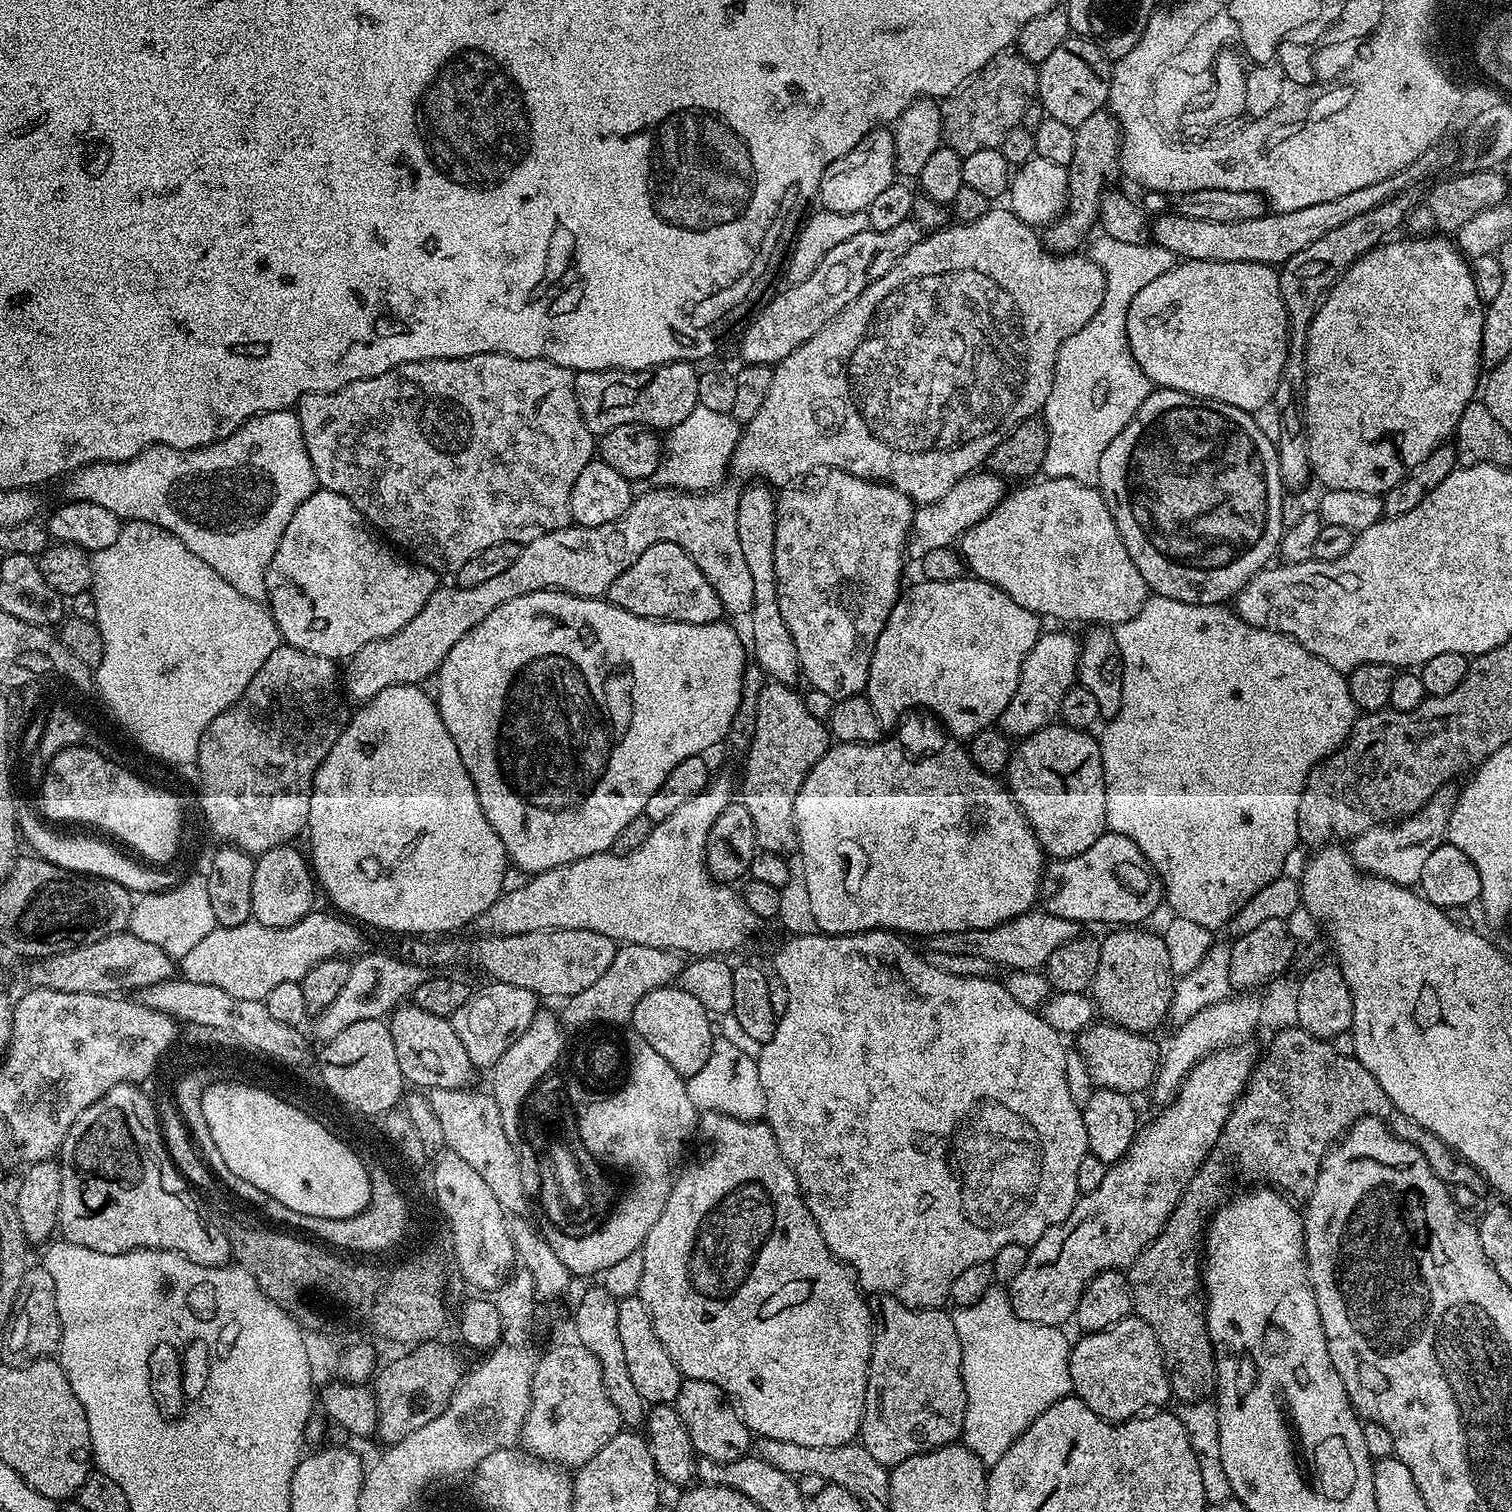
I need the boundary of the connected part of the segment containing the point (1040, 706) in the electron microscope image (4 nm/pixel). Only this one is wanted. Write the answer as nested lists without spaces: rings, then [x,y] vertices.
[[[1041,631],[1030,654],[1022,662],[1022,674],[1018,678],[1018,690],[1014,698],[1002,710],[998,721],[1000,731],[1010,738],[1023,738],[1042,730],[1057,719],[1062,698],[1077,683],[1076,667],[1080,661],[1080,644],[1068,632]]]

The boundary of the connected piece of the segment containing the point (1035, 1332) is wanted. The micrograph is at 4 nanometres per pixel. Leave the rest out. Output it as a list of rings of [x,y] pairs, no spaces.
[[[993,1286],[974,1306],[956,1308],[951,1313],[958,1342],[962,1342],[962,1382],[966,1390],[966,1422],[962,1443],[984,1465],[991,1466],[1010,1450],[1010,1446],[1054,1402],[1072,1392],[1072,1379],[1068,1365],[1070,1339],[1063,1327],[1054,1324],[1035,1324],[1018,1318],[1012,1308],[1012,1297],[1003,1287]]]

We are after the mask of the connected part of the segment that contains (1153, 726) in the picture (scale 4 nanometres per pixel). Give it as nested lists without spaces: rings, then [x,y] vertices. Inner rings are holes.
[[[1153,595],[1142,606],[1142,610],[1138,610],[1138,614],[1134,614],[1134,618],[1130,618],[1126,622],[1115,625],[1114,635],[1118,642],[1118,650],[1122,654],[1122,662],[1124,663],[1124,673],[1122,674],[1122,706],[1118,710],[1118,714],[1114,719],[1107,721],[1103,726],[1104,733],[1099,733],[1098,739],[1100,742],[1100,753],[1102,754],[1102,766],[1104,767],[1104,785],[1106,786],[1106,822],[1111,831],[1122,834],[1126,838],[1130,838],[1130,842],[1134,842],[1134,846],[1138,846],[1138,850],[1142,850],[1142,854],[1148,859],[1148,863],[1156,871],[1160,878],[1162,888],[1162,896],[1173,908],[1175,915],[1182,919],[1190,919],[1193,922],[1198,922],[1199,926],[1204,926],[1211,930],[1217,930],[1229,923],[1234,914],[1238,914],[1238,910],[1242,910],[1242,906],[1246,906],[1246,902],[1250,902],[1250,898],[1254,898],[1254,894],[1258,894],[1258,890],[1262,890],[1262,886],[1270,886],[1270,882],[1274,882],[1285,871],[1284,863],[1288,860],[1288,855],[1292,852],[1292,847],[1298,844],[1300,840],[1300,827],[1298,826],[1298,802],[1300,795],[1304,789],[1304,783],[1308,780],[1308,775],[1312,773],[1312,767],[1325,760],[1327,756],[1331,756],[1344,745],[1344,741],[1352,732],[1358,719],[1358,709],[1354,698],[1350,694],[1350,686],[1345,673],[1338,671],[1334,666],[1330,666],[1330,662],[1322,662],[1322,658],[1318,658],[1314,654],[1310,654],[1310,650],[1306,650],[1298,642],[1294,642],[1288,636],[1283,636],[1282,633],[1273,630],[1272,628],[1256,628],[1252,624],[1248,624],[1241,617],[1236,615],[1231,607],[1224,604],[1187,604],[1186,602],[1178,602],[1171,600],[1165,596]]]

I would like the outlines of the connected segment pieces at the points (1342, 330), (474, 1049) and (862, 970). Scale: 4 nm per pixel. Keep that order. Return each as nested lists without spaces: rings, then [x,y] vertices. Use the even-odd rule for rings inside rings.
[[[1443,235],[1407,238],[1408,240],[1389,239],[1377,244],[1362,258],[1352,263],[1336,285],[1329,290],[1308,327],[1308,337],[1304,347],[1304,369],[1306,386],[1304,387],[1304,424],[1308,428],[1308,445],[1310,446],[1311,475],[1324,483],[1325,489],[1358,490],[1366,494],[1383,494],[1389,492],[1422,458],[1426,458],[1439,444],[1445,443],[1455,433],[1458,418],[1462,410],[1477,399],[1478,389],[1482,384],[1480,368],[1482,361],[1482,332],[1484,330],[1485,301],[1476,289],[1473,265],[1469,257],[1461,252],[1451,239]]]
[[[488,982],[481,992],[477,991],[467,1006],[455,1012],[450,1018],[454,1034],[462,1038],[470,1062],[477,1068],[491,1069],[493,1064],[526,1034],[526,1026],[534,1022],[538,1011],[538,998],[522,986],[510,986]]]
[[[873,930],[873,931],[870,931],[870,932],[853,932],[853,933],[851,933],[851,934],[849,934],[849,935],[846,935],[846,936],[833,936],[833,935],[831,935],[831,934],[815,934],[815,935],[807,935],[807,936],[799,936],[799,935],[789,935],[789,936],[788,936],[788,937],[787,937],[787,939],[788,939],[788,941],[786,941],[786,942],[785,942],[785,944],[784,944],[784,945],[782,945],[782,946],[781,946],[781,948],[780,948],[780,949],[778,949],[778,950],[777,950],[777,952],[776,952],[776,953],[774,953],[774,954],[773,954],[773,956],[772,956],[772,968],[773,968],[773,969],[772,969],[772,968],[771,968],[771,971],[772,971],[772,972],[773,972],[773,973],[774,973],[774,975],[776,975],[776,976],[777,976],[777,977],[778,977],[778,978],[780,978],[780,979],[781,979],[781,980],[782,980],[782,982],[784,982],[784,983],[785,983],[785,984],[786,984],[786,988],[787,988],[787,989],[788,989],[788,991],[789,991],[789,1004],[788,1004],[788,1005],[787,1005],[787,1006],[786,1006],[786,1012],[785,1012],[785,1014],[784,1014],[784,1016],[782,1016],[782,1017],[779,1017],[779,1020],[778,1020],[778,1023],[777,1023],[777,1025],[776,1025],[776,1033],[775,1033],[775,1034],[774,1034],[774,1038],[773,1038],[773,1039],[772,1039],[772,1040],[771,1040],[771,1041],[770,1041],[770,1042],[766,1042],[766,1043],[765,1043],[765,1044],[764,1044],[764,1045],[763,1045],[763,1048],[762,1048],[762,1050],[761,1050],[761,1052],[760,1052],[760,1054],[759,1054],[759,1056],[757,1056],[757,1057],[756,1057],[756,1065],[757,1065],[757,1066],[758,1066],[758,1078],[759,1078],[759,1079],[760,1079],[760,1081],[761,1081],[761,1082],[762,1082],[762,1094],[766,1094],[766,1110],[765,1110],[765,1112],[764,1112],[764,1114],[763,1114],[763,1119],[764,1119],[764,1120],[765,1120],[765,1121],[766,1121],[766,1122],[767,1122],[767,1123],[768,1123],[768,1125],[770,1125],[770,1126],[771,1126],[771,1127],[772,1127],[772,1133],[773,1133],[773,1134],[774,1134],[774,1138],[775,1138],[775,1139],[776,1139],[776,1141],[777,1141],[777,1142],[778,1142],[778,1150],[779,1150],[779,1151],[780,1151],[780,1153],[781,1153],[781,1154],[782,1154],[782,1158],[783,1158],[783,1159],[784,1159],[784,1161],[786,1161],[786,1162],[787,1162],[787,1164],[788,1164],[788,1165],[789,1165],[789,1166],[791,1166],[791,1167],[792,1167],[792,1173],[793,1173],[793,1174],[795,1174],[795,1176],[796,1176],[796,1181],[797,1181],[797,1182],[798,1182],[798,1186],[799,1186],[799,1187],[800,1187],[800,1195],[801,1195],[801,1196],[803,1196],[803,1198],[804,1198],[804,1201],[805,1201],[805,1202],[806,1202],[806,1206],[807,1206],[807,1207],[808,1207],[808,1209],[809,1209],[809,1210],[810,1210],[810,1214],[814,1214],[814,1222],[818,1222],[818,1230],[819,1230],[819,1231],[820,1231],[820,1233],[821,1233],[821,1234],[822,1234],[822,1238],[823,1238],[823,1239],[824,1239],[824,1241],[825,1241],[825,1242],[826,1242],[826,1246],[827,1246],[827,1247],[828,1247],[828,1249],[829,1249],[829,1250],[830,1250],[830,1251],[831,1251],[831,1252],[832,1252],[832,1253],[833,1253],[833,1254],[835,1254],[835,1255],[836,1255],[836,1259],[838,1259],[838,1260],[843,1260],[843,1261],[844,1261],[844,1263],[845,1263],[845,1264],[847,1264],[847,1265],[848,1265],[848,1267],[849,1267],[849,1268],[851,1268],[851,1269],[852,1269],[852,1271],[853,1271],[853,1273],[854,1273],[854,1275],[855,1275],[855,1277],[856,1277],[856,1279],[857,1279],[857,1281],[858,1281],[858,1283],[859,1283],[859,1285],[860,1285],[860,1287],[861,1287],[861,1289],[863,1289],[863,1291],[864,1291],[864,1292],[865,1292],[865,1293],[868,1293],[868,1294],[871,1294],[871,1292],[876,1292],[876,1293],[875,1293],[875,1294],[879,1294],[879,1295],[880,1295],[880,1296],[893,1296],[893,1297],[894,1297],[894,1299],[896,1299],[896,1300],[897,1300],[897,1301],[898,1301],[898,1302],[902,1302],[902,1303],[903,1303],[903,1304],[904,1304],[904,1305],[906,1305],[906,1306],[907,1306],[907,1308],[944,1308],[944,1307],[945,1307],[945,1304],[946,1304],[946,1301],[947,1301],[947,1300],[948,1300],[948,1291],[949,1291],[949,1290],[950,1290],[950,1286],[951,1286],[951,1285],[952,1285],[952,1283],[953,1283],[953,1282],[954,1282],[954,1278],[958,1278],[958,1274],[962,1274],[962,1270],[967,1270],[967,1269],[968,1269],[968,1268],[969,1268],[969,1267],[970,1267],[970,1266],[974,1266],[974,1265],[975,1265],[975,1264],[987,1264],[987,1263],[989,1263],[989,1262],[991,1262],[991,1261],[992,1261],[992,1260],[993,1260],[993,1259],[994,1259],[994,1258],[995,1258],[995,1255],[996,1255],[996,1254],[998,1254],[998,1250],[1000,1250],[1000,1249],[1002,1249],[1002,1248],[1003,1248],[1003,1247],[1004,1247],[1004,1246],[1006,1246],[1006,1245],[1007,1245],[1007,1244],[1008,1244],[1008,1243],[1018,1243],[1018,1244],[1022,1244],[1022,1245],[1025,1245],[1025,1246],[1031,1246],[1031,1245],[1034,1245],[1034,1244],[1036,1244],[1036,1243],[1037,1243],[1037,1242],[1038,1242],[1038,1238],[1042,1238],[1042,1234],[1046,1234],[1046,1230],[1047,1230],[1047,1229],[1048,1229],[1048,1228],[1053,1228],[1053,1227],[1054,1227],[1054,1226],[1058,1226],[1058,1225],[1059,1225],[1059,1224],[1061,1224],[1061,1223],[1062,1223],[1062,1222],[1063,1222],[1063,1220],[1064,1220],[1064,1219],[1065,1219],[1065,1218],[1067,1218],[1067,1217],[1068,1217],[1068,1216],[1069,1216],[1069,1214],[1071,1214],[1071,1213],[1072,1213],[1072,1211],[1073,1211],[1073,1210],[1074,1210],[1074,1206],[1075,1206],[1075,1205],[1076,1205],[1076,1202],[1077,1202],[1077,1199],[1078,1199],[1078,1166],[1079,1166],[1079,1164],[1080,1164],[1080,1163],[1082,1163],[1082,1158],[1083,1158],[1083,1157],[1084,1157],[1084,1156],[1087,1156],[1087,1155],[1089,1155],[1089,1150],[1088,1150],[1088,1139],[1087,1139],[1087,1138],[1086,1138],[1086,1126],[1085,1126],[1085,1125],[1084,1125],[1084,1113],[1083,1113],[1083,1111],[1081,1111],[1081,1109],[1079,1109],[1079,1108],[1077,1108],[1077,1107],[1076,1107],[1076,1103],[1075,1103],[1075,1102],[1074,1102],[1074,1098],[1070,1098],[1070,1090],[1069,1090],[1069,1088],[1067,1088],[1067,1086],[1066,1086],[1066,1058],[1065,1058],[1065,1057],[1064,1057],[1064,1054],[1065,1054],[1065,1051],[1066,1051],[1066,1045],[1064,1045],[1064,1044],[1063,1044],[1063,1042],[1062,1042],[1062,1041],[1060,1041],[1060,1040],[1063,1040],[1063,1039],[1062,1039],[1062,1036],[1061,1036],[1061,1033],[1059,1033],[1059,1032],[1055,1032],[1055,1030],[1054,1030],[1054,1029],[1052,1029],[1052,1027],[1051,1027],[1051,1026],[1050,1026],[1050,1025],[1049,1025],[1049,1024],[1047,1024],[1047,1022],[1046,1022],[1046,1021],[1044,1021],[1044,1017],[1043,1017],[1043,1015],[1041,1015],[1041,1013],[1040,1013],[1040,1012],[1039,1012],[1039,1011],[1036,1011],[1036,1010],[1033,1010],[1033,1009],[1031,1009],[1031,1008],[1027,1008],[1027,1007],[1026,1007],[1026,1006],[1018,1006],[1018,1002],[1017,1002],[1017,1001],[1016,1001],[1016,1000],[1015,1000],[1015,998],[1014,998],[1014,997],[1013,997],[1013,996],[1012,996],[1012,995],[1010,995],[1010,994],[1009,994],[1009,993],[1008,993],[1008,989],[1007,989],[1007,987],[1005,987],[1005,985],[1004,985],[1004,984],[1003,984],[1003,983],[1001,983],[1001,981],[1000,981],[1000,984],[999,984],[999,982],[998,982],[998,981],[997,981],[997,980],[998,980],[998,979],[996,979],[996,978],[987,978],[987,979],[984,979],[984,978],[982,978],[982,977],[966,977],[966,976],[955,976],[955,975],[954,975],[954,974],[944,974],[944,973],[943,973],[943,972],[941,972],[941,971],[939,971],[939,970],[934,970],[934,968],[933,968],[933,967],[931,967],[931,966],[928,966],[928,965],[927,965],[927,964],[926,964],[926,962],[925,962],[925,961],[924,961],[924,959],[923,959],[923,958],[921,958],[921,957],[920,957],[920,956],[919,956],[919,955],[917,955],[917,956],[915,956],[915,954],[914,954],[914,953],[912,953],[912,952],[911,952],[911,950],[910,950],[910,949],[908,949],[908,944],[907,944],[907,942],[906,942],[906,941],[904,941],[904,940],[907,940],[907,939],[904,939],[904,938],[901,938],[901,937],[900,937],[900,936],[899,936],[899,935],[897,935],[897,933],[895,933],[895,932],[893,932],[893,931],[891,931],[891,930]]]

